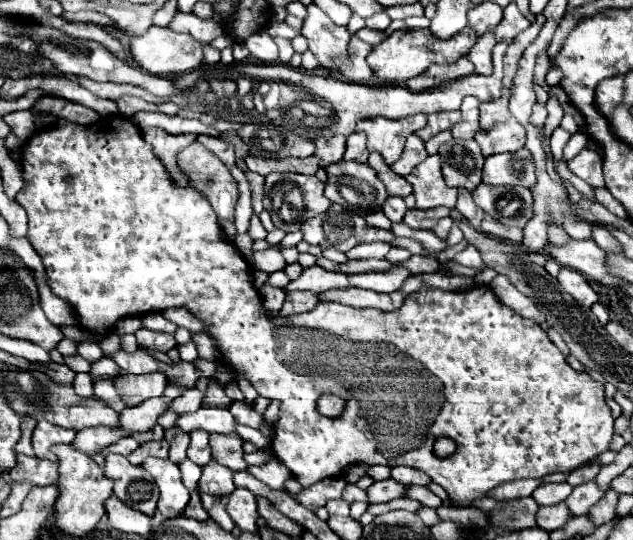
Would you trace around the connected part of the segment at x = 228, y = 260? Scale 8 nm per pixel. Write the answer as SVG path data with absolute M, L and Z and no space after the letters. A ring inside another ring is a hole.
M104 117L96 121L94 125L78 125L66 119L58 119L54 125L38 131L34 137L30 137L22 149L22 179L26 187L16 195L16 201L26 209L28 213L28 241L36 249L36 253L42 257L42 263L46 267L46 281L54 295L68 301L78 323L88 329L88 333L94 333L96 337L110 335L112 329L120 319L124 317L142 317L146 313L156 313L168 307L186 307L190 313L200 317L204 323L208 323L208 335L214 339L218 351L222 353L224 361L244 373L254 389L268 399L280 401L280 419L274 425L274 439L272 449L274 455L284 461L284 465L292 471L296 481L302 487L310 487L322 479L338 477L344 469L348 469L354 463L366 463L366 465L408 465L418 471L424 471L430 475L430 479L438 485L442 485L452 501L452 507L470 507L476 499L482 499L492 491L494 487L514 481L514 479L538 479L550 473L570 473L586 463L590 463L594 457L604 453L612 441L614 435L614 417L604 403L604 387L602 383L594 381L588 373L574 371L562 351L548 339L548 335L540 329L540 325L532 319L524 319L518 313L514 313L510 307L500 303L494 295L494 291L488 285L478 285L468 291L442 291L442 289L430 289L422 287L418 293L412 293L406 297L404 305L398 311L384 313L380 309L354 309L342 303L334 301L322 301L316 305L314 311L294 317L270 317L266 315L262 307L262 299L256 293L254 285L250 283L250 265L246 259L236 251L236 247L222 237L222 229L216 221L216 213L210 209L208 201L200 197L198 191L188 187L176 187L172 185L166 169L162 163L152 155L152 147L142 139L142 131L124 117ZM66 177L72 177L72 183L66 185ZM332 393L342 399L346 399L346 411L336 417L328 419L316 411L316 401L320 395ZM444 435L456 441L458 449L452 457L440 459L434 455L432 445L434 441ZM382 449L410 449L408 453L398 453L394 461L390 457L382 457Z

